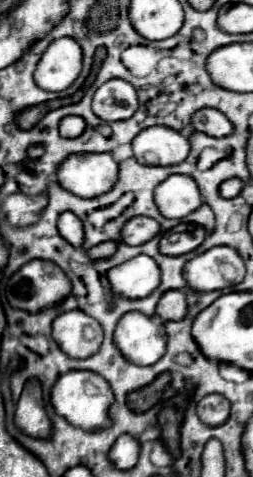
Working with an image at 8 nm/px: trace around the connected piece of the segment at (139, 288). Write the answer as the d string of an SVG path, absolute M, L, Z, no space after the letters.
M141 254L107 270L111 290L123 298L145 298L161 282L159 266L153 258Z

